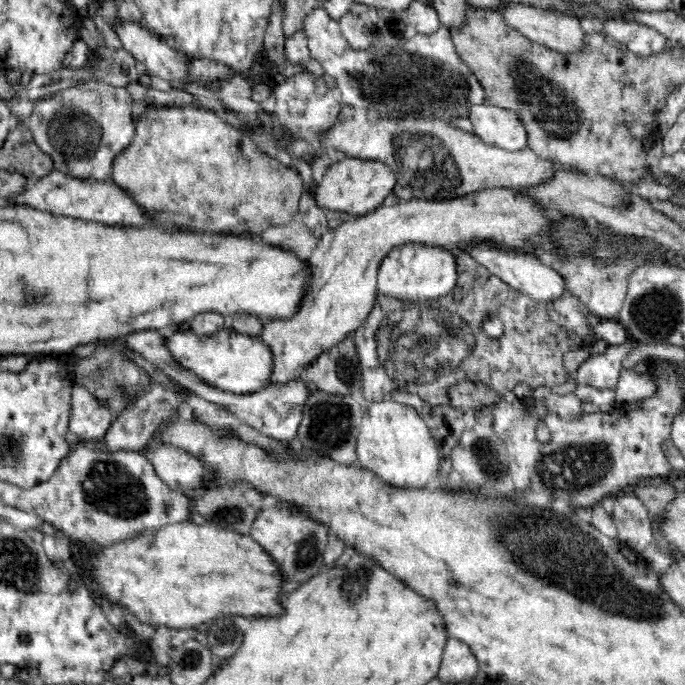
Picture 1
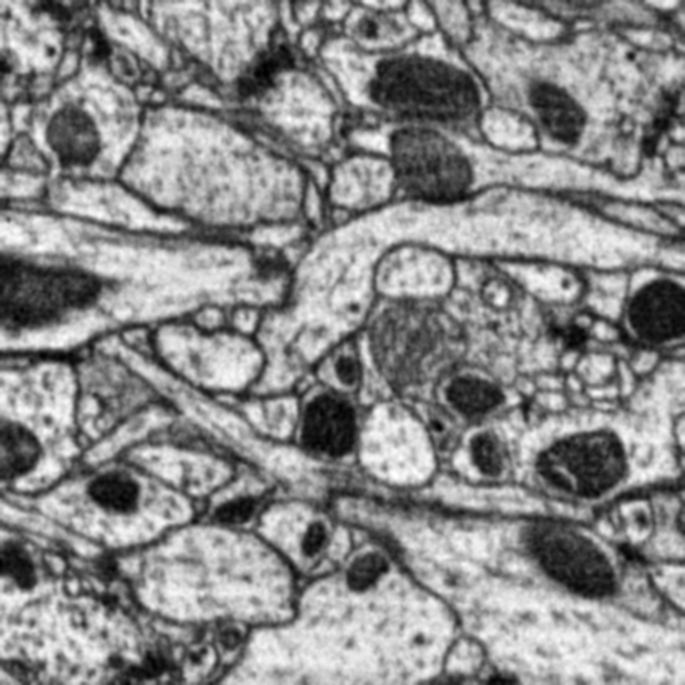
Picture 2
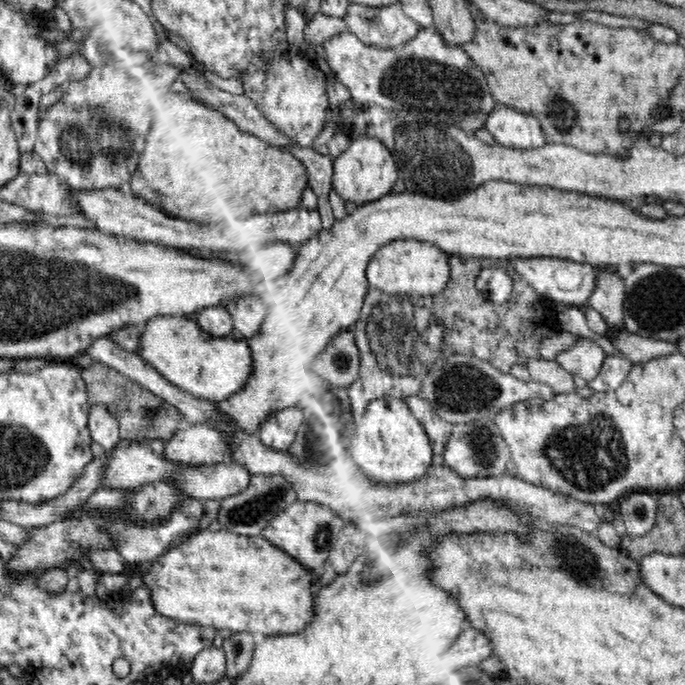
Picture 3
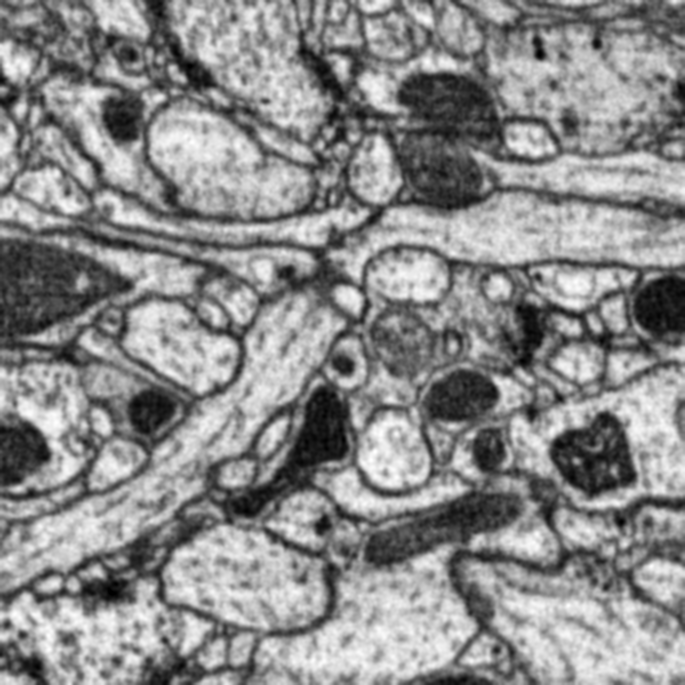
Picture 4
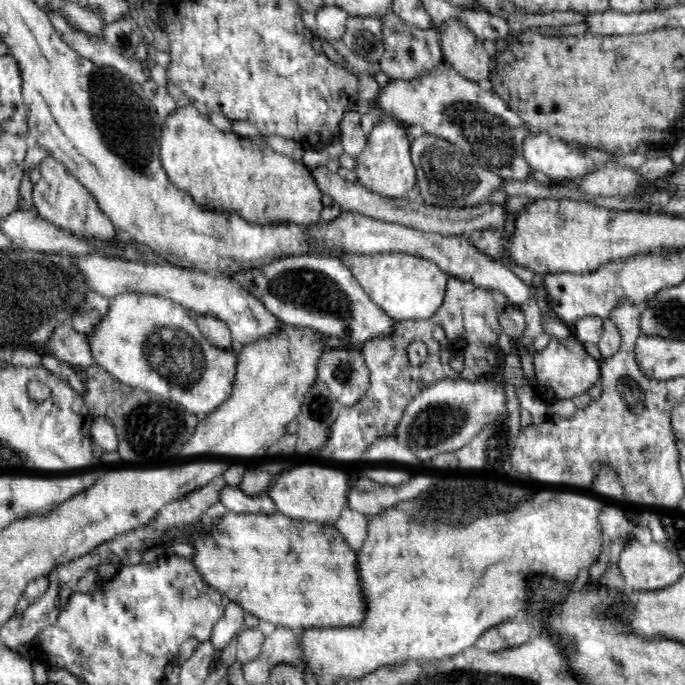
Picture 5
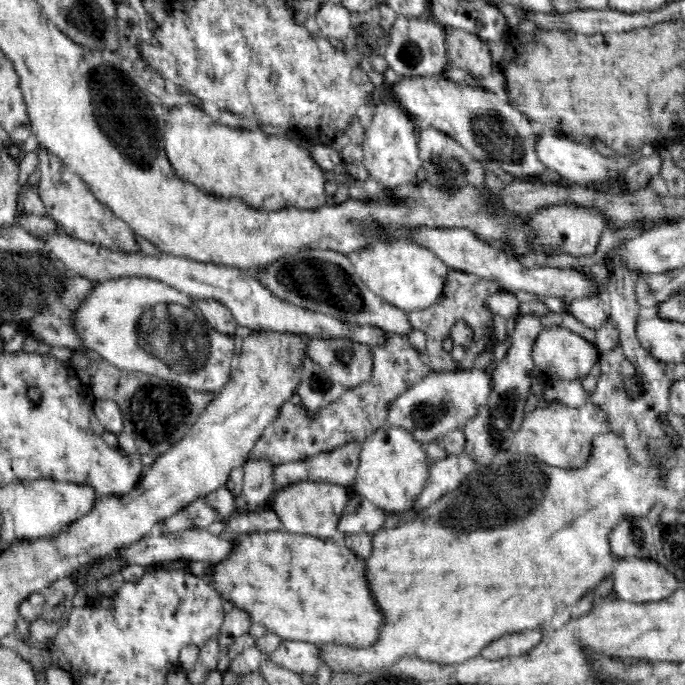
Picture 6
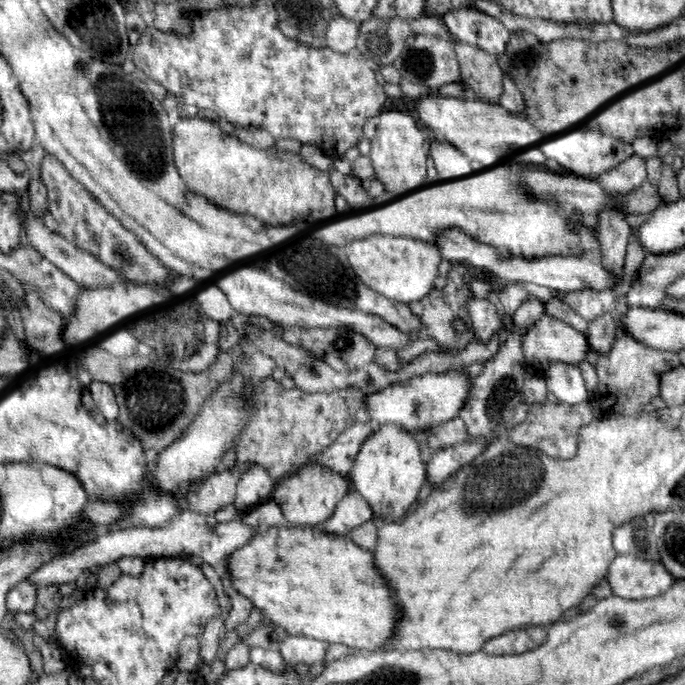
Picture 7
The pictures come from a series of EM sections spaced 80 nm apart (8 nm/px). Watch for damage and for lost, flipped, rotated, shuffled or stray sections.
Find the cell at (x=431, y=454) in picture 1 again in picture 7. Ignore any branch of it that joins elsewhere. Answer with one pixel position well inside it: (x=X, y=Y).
(x=389, y=471)

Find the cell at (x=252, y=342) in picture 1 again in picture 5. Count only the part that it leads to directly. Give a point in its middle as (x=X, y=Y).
(x=148, y=343)

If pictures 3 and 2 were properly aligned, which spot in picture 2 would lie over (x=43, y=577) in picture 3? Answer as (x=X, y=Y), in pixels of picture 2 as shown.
(x=40, y=571)

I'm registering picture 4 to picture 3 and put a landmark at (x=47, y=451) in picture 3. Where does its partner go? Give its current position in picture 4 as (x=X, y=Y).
(x=44, y=445)

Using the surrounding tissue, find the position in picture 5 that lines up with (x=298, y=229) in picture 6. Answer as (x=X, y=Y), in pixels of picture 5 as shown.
(x=297, y=240)

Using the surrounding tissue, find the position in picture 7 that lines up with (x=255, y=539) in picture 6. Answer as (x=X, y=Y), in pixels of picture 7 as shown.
(x=252, y=533)

